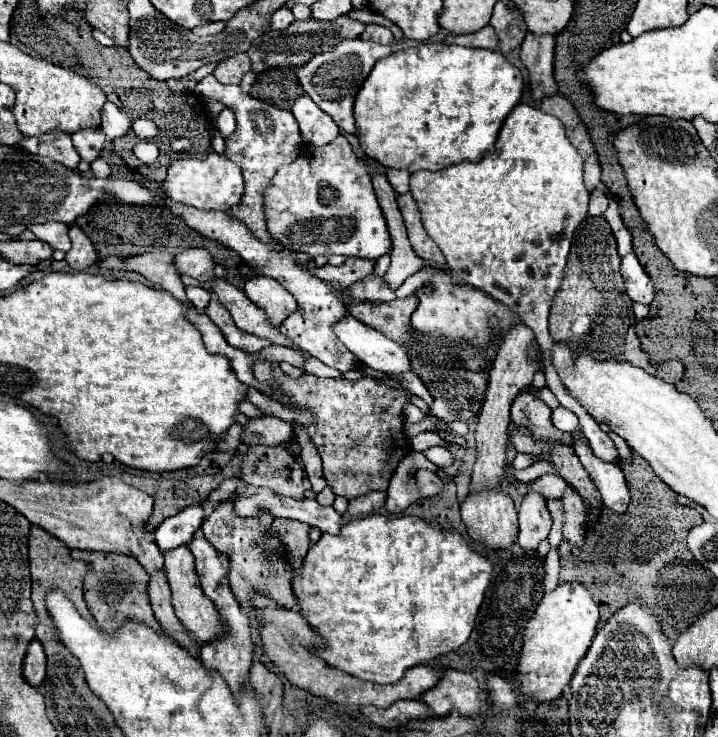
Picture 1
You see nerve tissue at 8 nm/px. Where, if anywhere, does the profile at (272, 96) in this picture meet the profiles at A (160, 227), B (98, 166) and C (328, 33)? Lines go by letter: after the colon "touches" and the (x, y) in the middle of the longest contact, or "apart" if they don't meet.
A: apart
B: apart
C: touches (275, 67)

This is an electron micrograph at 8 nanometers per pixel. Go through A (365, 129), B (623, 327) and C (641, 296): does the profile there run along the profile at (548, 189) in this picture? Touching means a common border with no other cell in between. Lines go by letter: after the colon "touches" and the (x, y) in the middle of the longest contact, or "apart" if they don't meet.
A: touches (469, 160)
B: touches (562, 279)
C: apart

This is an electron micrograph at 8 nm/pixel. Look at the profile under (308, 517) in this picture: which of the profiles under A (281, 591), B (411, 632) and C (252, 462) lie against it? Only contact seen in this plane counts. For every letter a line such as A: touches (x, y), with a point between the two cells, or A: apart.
A: touches (248, 516)
B: touches (332, 533)
C: touches (276, 491)

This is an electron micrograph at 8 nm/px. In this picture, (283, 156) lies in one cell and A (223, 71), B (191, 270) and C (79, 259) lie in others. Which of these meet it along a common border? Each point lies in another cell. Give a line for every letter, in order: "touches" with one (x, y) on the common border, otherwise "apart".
A: touches (223, 83)
B: apart
C: apart

